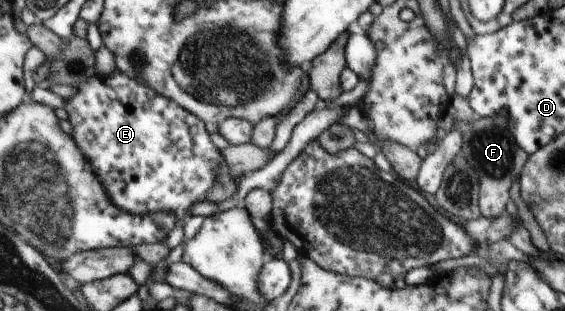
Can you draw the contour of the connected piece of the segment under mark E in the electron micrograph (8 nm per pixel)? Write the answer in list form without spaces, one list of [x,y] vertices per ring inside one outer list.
[[[118,68],[106,77],[95,74],[76,87],[80,91],[68,99],[64,108],[74,127],[74,133],[70,136],[91,162],[111,201],[130,214],[172,211],[177,220],[187,220],[192,203],[206,200],[220,161],[224,161],[221,150],[210,140],[211,134],[206,131],[205,122],[177,102],[154,92],[148,85],[129,78]]]

